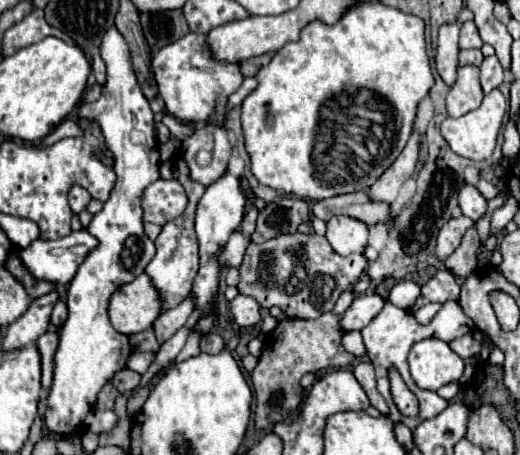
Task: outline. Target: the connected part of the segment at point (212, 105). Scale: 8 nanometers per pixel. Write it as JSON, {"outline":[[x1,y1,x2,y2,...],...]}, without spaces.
{"outline":[[188,33,186,37,162,47,152,59,154,79,160,89,160,97,166,103,166,111,182,123,218,123,226,119,226,103,244,77,238,63,220,63,210,57,206,35]]}

